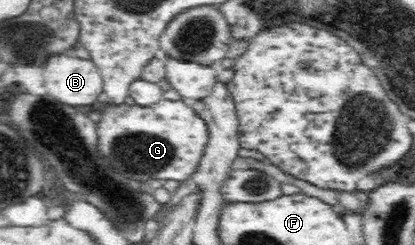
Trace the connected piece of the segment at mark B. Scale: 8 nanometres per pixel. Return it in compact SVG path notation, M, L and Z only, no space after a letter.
M71 54L49 56L44 64L46 92L62 104L86 106L94 110L98 96L104 91L104 81L99 69L90 59Z

